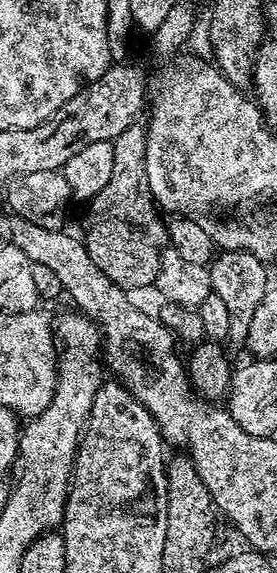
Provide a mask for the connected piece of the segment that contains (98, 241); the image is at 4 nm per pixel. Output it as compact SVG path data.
M135 124L124 128L120 136L113 140L112 148L113 164L112 177L107 185L94 195L87 203L88 216L86 218L86 234L84 241L88 248L88 254L92 262L106 276L114 279L115 284L127 292L135 292L142 288L150 288L155 285L159 274L162 255L167 247L169 236L166 232L166 222L160 208L152 196L151 185L148 181L148 168L146 167L146 126Z

